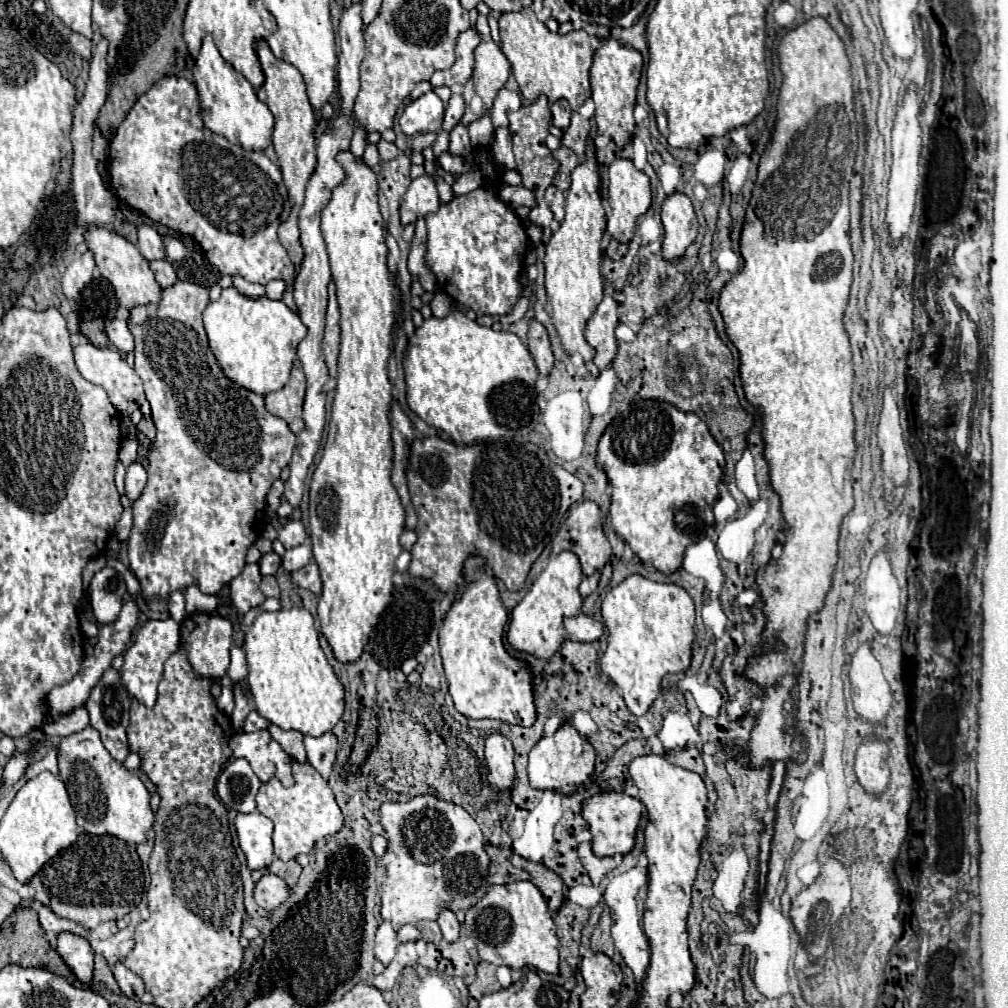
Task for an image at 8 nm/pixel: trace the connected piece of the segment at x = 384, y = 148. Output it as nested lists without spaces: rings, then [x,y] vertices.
[[[380,140],[380,142],[378,142],[378,150],[380,150],[382,162],[390,162],[390,160],[394,160],[394,158],[402,153],[401,150],[396,147],[396,144],[386,142],[386,140]]]

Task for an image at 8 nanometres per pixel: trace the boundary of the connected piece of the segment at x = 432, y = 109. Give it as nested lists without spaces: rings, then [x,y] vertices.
[[[426,92],[404,108],[400,116],[400,128],[408,136],[418,132],[438,132],[442,128],[442,118],[444,102],[434,92]]]

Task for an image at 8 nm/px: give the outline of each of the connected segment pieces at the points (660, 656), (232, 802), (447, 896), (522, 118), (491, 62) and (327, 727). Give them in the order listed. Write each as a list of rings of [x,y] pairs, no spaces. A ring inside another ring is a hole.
[[[634,574],[606,594],[602,616],[608,628],[608,648],[600,658],[600,668],[622,692],[628,710],[642,716],[660,696],[662,678],[690,668],[694,602],[682,586],[658,584]]]
[[[232,758],[218,776],[216,796],[230,810],[256,812],[260,778],[252,772],[246,758]]]
[[[434,794],[412,796],[408,802],[384,802],[380,806],[380,822],[390,842],[378,866],[384,868],[382,880],[382,920],[388,920],[398,932],[404,924],[418,924],[420,920],[438,920],[444,908],[452,912],[468,910],[478,904],[488,892],[488,866],[490,858],[484,850],[484,836],[476,820],[458,804],[442,800]]]
[[[540,96],[536,102],[532,102],[528,106],[522,106],[516,112],[510,112],[508,118],[510,118],[512,140],[514,140],[514,156],[516,156],[516,164],[518,164],[516,170],[522,176],[522,186],[532,190],[534,196],[536,196],[536,206],[530,210],[526,224],[536,224],[540,228],[546,228],[546,226],[550,226],[554,216],[552,216],[552,212],[550,212],[550,208],[544,200],[544,192],[552,184],[552,178],[558,170],[558,160],[554,158],[554,154],[546,146],[548,128],[552,124],[552,112],[550,112],[548,98]]]
[[[492,40],[480,42],[478,48],[474,50],[474,58],[476,58],[474,72],[462,90],[462,96],[466,102],[466,112],[462,116],[464,126],[478,120],[478,116],[482,114],[482,112],[472,110],[474,96],[480,98],[484,110],[490,110],[492,100],[496,98],[498,90],[506,84],[506,80],[510,76],[510,64],[496,42],[492,42]]]
[[[282,608],[276,612],[262,612],[256,622],[246,632],[244,652],[248,660],[248,688],[252,692],[256,710],[268,722],[274,722],[282,730],[298,730],[308,736],[322,736],[330,732],[336,722],[342,718],[346,702],[344,702],[344,684],[334,674],[332,666],[328,664],[320,644],[318,632],[314,628],[314,618],[306,608]]]

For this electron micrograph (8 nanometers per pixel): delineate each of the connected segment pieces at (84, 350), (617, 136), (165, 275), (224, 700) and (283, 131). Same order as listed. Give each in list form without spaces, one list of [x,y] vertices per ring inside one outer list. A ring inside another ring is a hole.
[[[90,342],[86,344],[78,344],[74,348],[74,358],[76,358],[76,366],[80,370],[80,374],[92,382],[92,384],[98,384],[106,390],[110,402],[116,406],[116,410],[124,416],[130,416],[134,410],[140,408],[140,396],[144,392],[142,388],[142,380],[140,376],[136,374],[136,370],[122,358],[122,354],[114,348],[114,346],[106,346],[106,348],[96,348],[92,346]]]
[[[616,38],[602,40],[600,48],[594,54],[592,66],[590,66],[590,84],[592,84],[592,100],[596,104],[596,126],[598,134],[610,136],[620,148],[630,140],[634,132],[634,102],[636,102],[636,90],[640,84],[640,72],[644,68],[642,54],[634,48],[628,48],[620,44]]]
[[[156,260],[156,262],[150,262],[150,268],[152,272],[156,274],[156,280],[160,282],[162,288],[168,288],[168,286],[174,286],[178,282],[178,276],[172,268],[172,264],[168,260]]]
[[[224,676],[222,680],[222,686],[224,686],[224,690],[222,690],[222,694],[220,694],[220,698],[216,700],[218,702],[218,710],[220,712],[224,712],[226,716],[230,716],[232,714],[232,710],[234,710],[234,696],[232,696],[232,680],[228,678],[228,676]]]
[[[258,42],[256,48],[258,48],[258,58],[260,58],[260,64],[262,64],[262,70],[266,76],[266,82],[258,90],[258,98],[272,110],[272,114],[276,118],[272,144],[274,144],[274,150],[276,150],[278,160],[280,160],[282,178],[284,178],[284,184],[288,188],[290,202],[294,204],[290,218],[284,224],[280,224],[278,238],[280,238],[280,244],[286,248],[288,256],[292,258],[294,266],[298,268],[300,258],[304,256],[304,250],[300,246],[296,210],[300,210],[300,202],[304,202],[304,186],[306,186],[308,178],[312,176],[312,170],[316,168],[316,114],[308,102],[302,74],[292,64],[280,62],[278,58],[274,58],[274,54],[266,42]]]

